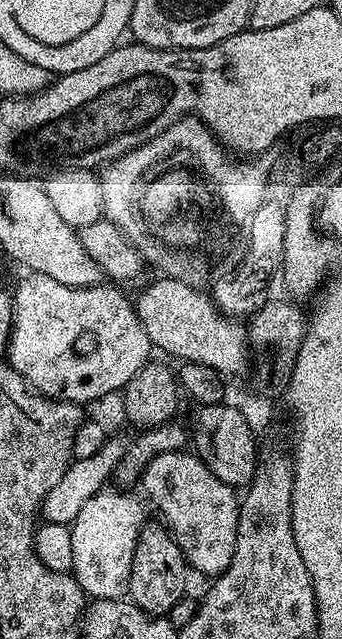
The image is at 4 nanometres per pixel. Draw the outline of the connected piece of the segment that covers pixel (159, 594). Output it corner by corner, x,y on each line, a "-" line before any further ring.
146,522
142,528
140,536
135,545
135,557
131,561
131,573
129,574
128,598
136,607
141,607
147,614
158,617
168,616
169,610
175,605
179,605
179,601
186,598
189,587
189,575
191,576
191,568
185,561
185,555
179,549
179,545
174,541
173,536
169,534
169,528
160,522

